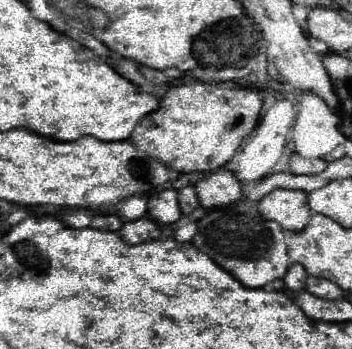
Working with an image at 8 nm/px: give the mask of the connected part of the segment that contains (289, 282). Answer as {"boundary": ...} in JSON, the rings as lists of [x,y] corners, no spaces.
{"boundary":[[[292,264],[290,270],[288,270],[286,276],[284,276],[284,282],[286,282],[286,286],[288,286],[290,290],[300,292],[300,290],[306,288],[306,278],[308,278],[308,274],[306,274],[304,266],[300,266],[300,264]]]}

